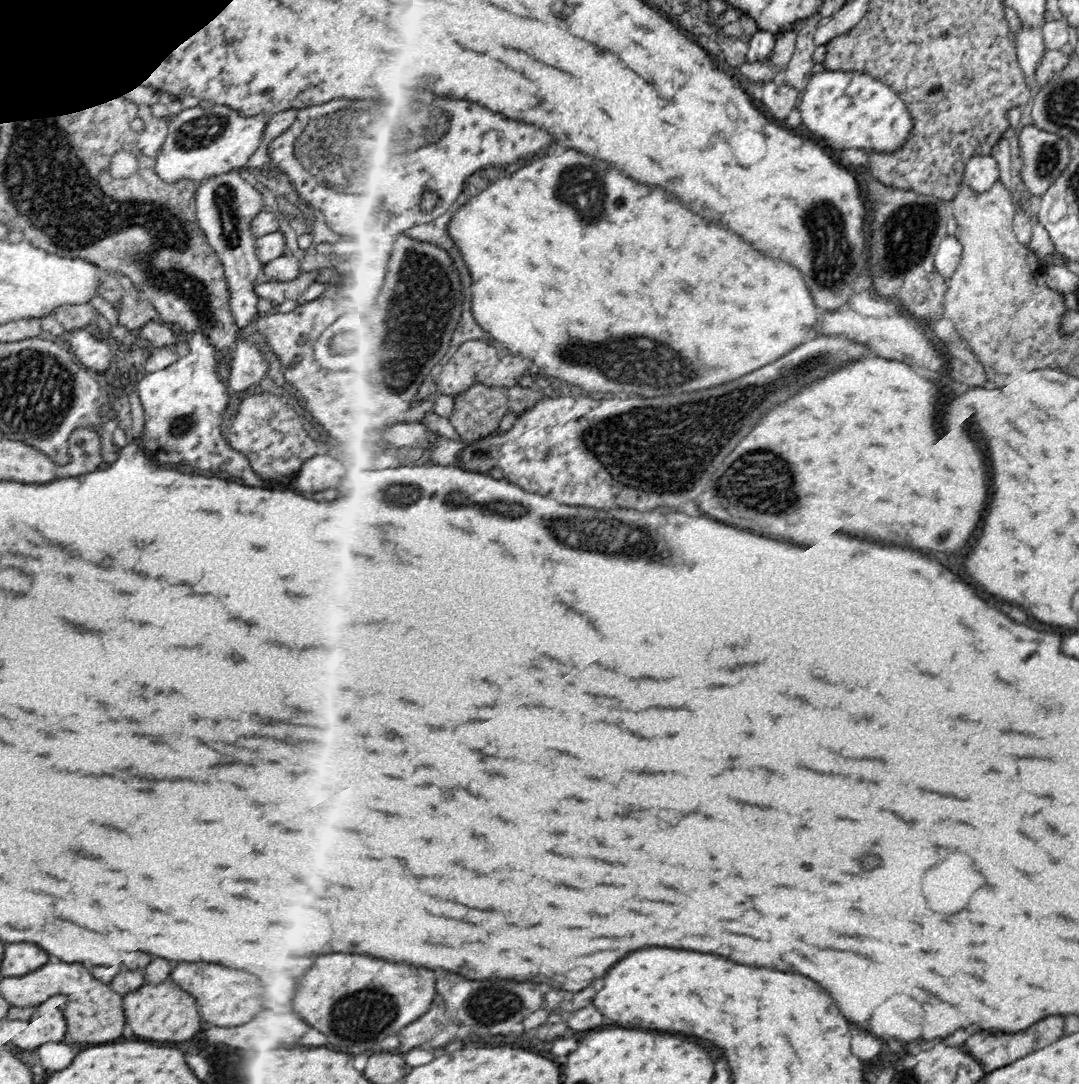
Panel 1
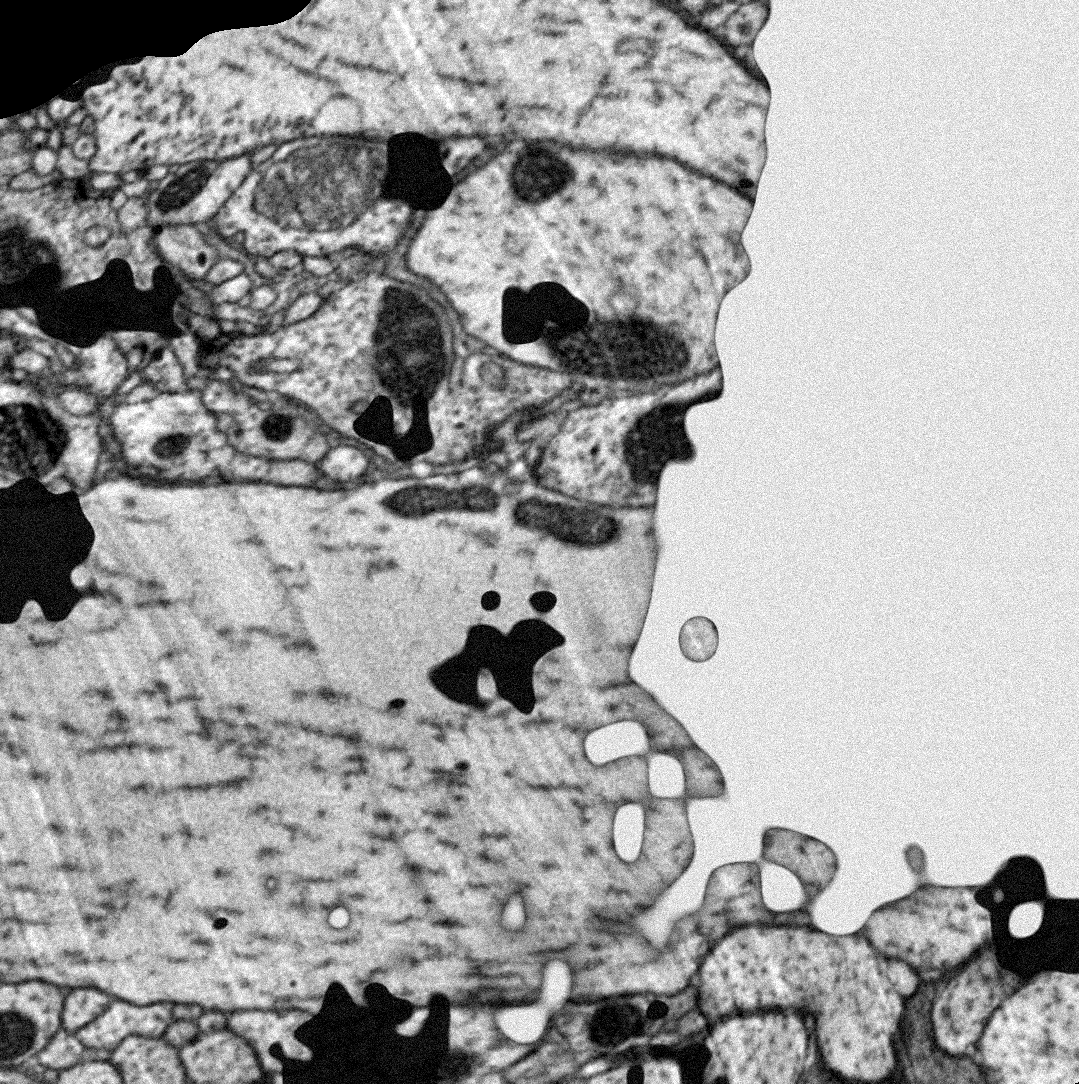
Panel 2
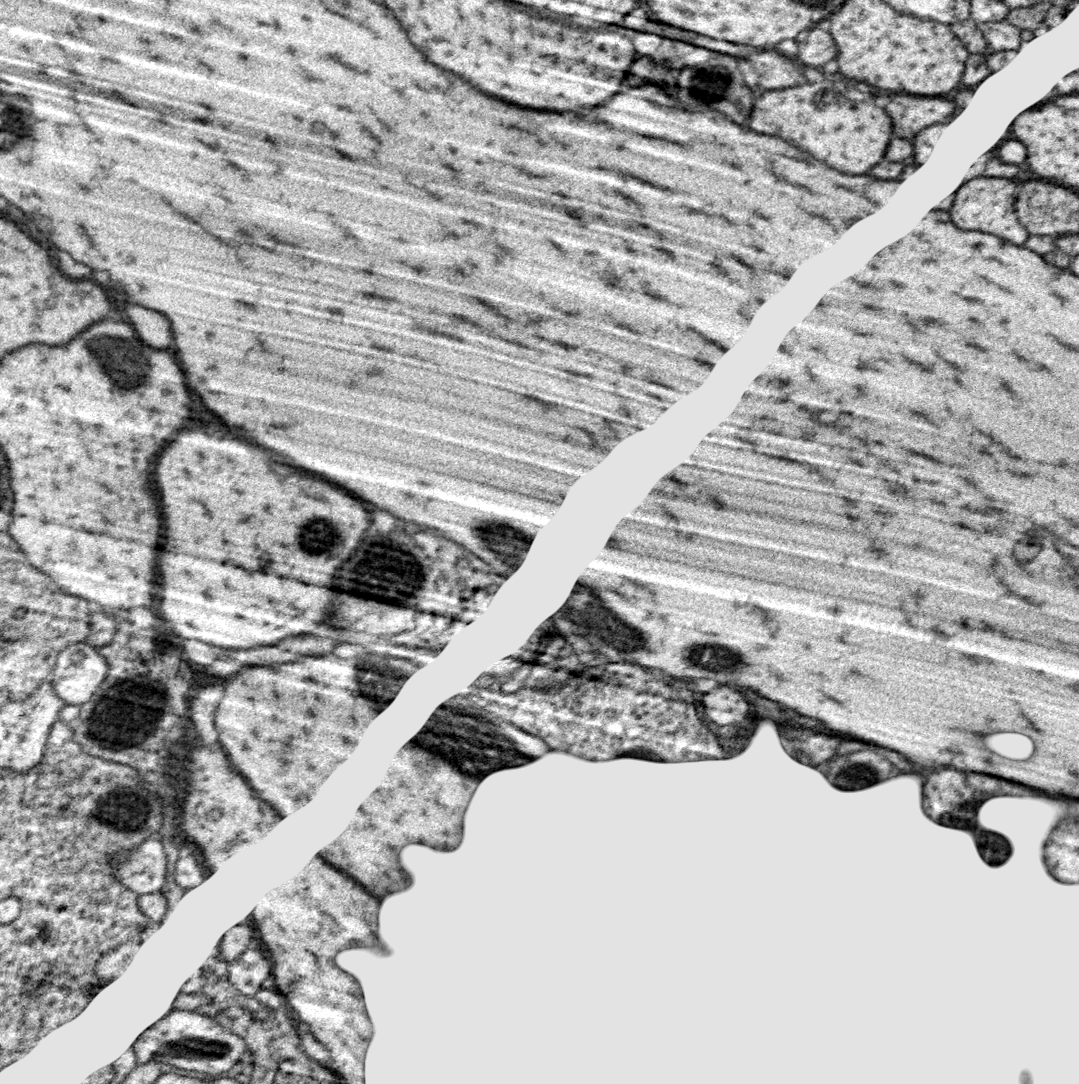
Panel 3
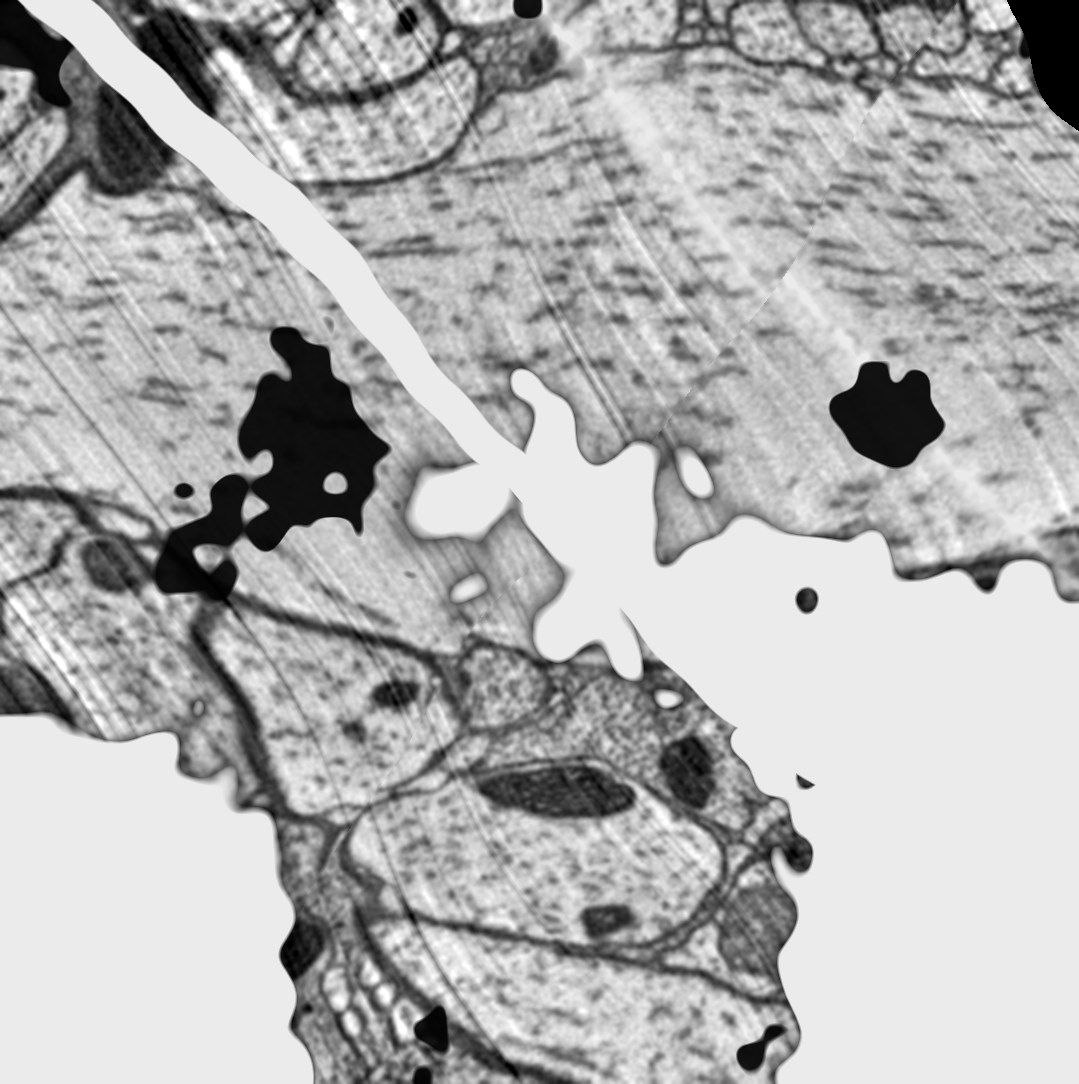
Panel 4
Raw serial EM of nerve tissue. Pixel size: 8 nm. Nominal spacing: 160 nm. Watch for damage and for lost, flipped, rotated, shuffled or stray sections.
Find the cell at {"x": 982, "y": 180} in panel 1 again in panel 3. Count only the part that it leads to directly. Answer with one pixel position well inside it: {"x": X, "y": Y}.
{"x": 16, "y": 735}

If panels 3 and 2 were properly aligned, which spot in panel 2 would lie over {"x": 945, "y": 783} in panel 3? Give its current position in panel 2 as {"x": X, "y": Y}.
{"x": 76, "y": 474}

